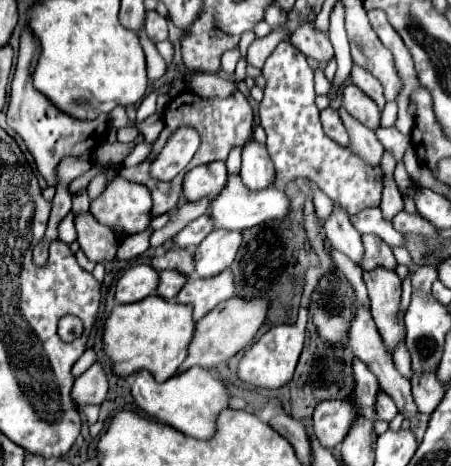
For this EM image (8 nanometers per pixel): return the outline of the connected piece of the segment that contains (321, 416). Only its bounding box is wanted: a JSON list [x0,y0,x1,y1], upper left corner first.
[314,359,380,449]

